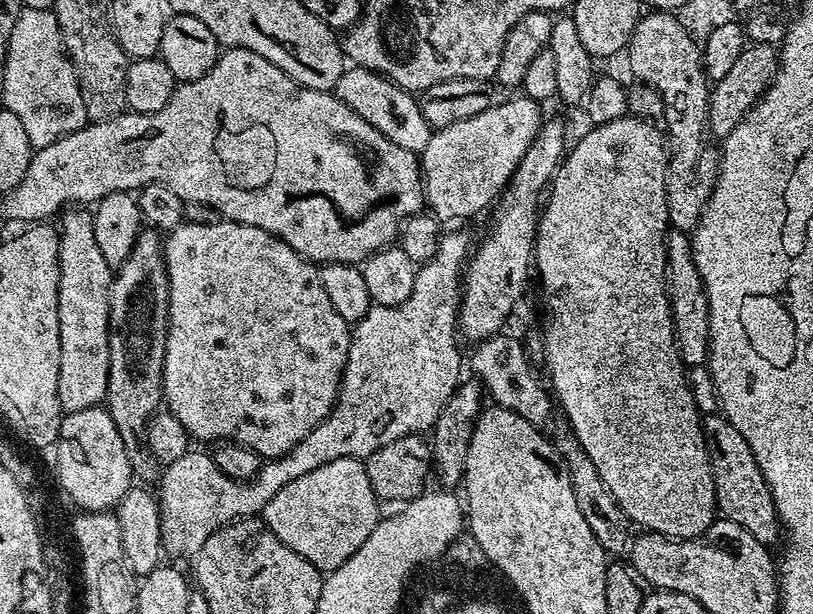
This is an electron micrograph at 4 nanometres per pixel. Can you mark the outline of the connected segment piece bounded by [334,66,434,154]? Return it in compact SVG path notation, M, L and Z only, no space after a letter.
M345 67L342 78L338 78L334 89L334 95L354 114L362 114L374 130L386 134L390 142L398 142L398 146L406 146L406 150L422 154L426 150L426 142L430 142L433 129L422 118L419 99L405 88L399 88L393 80L387 80L384 76L373 72L371 68Z

